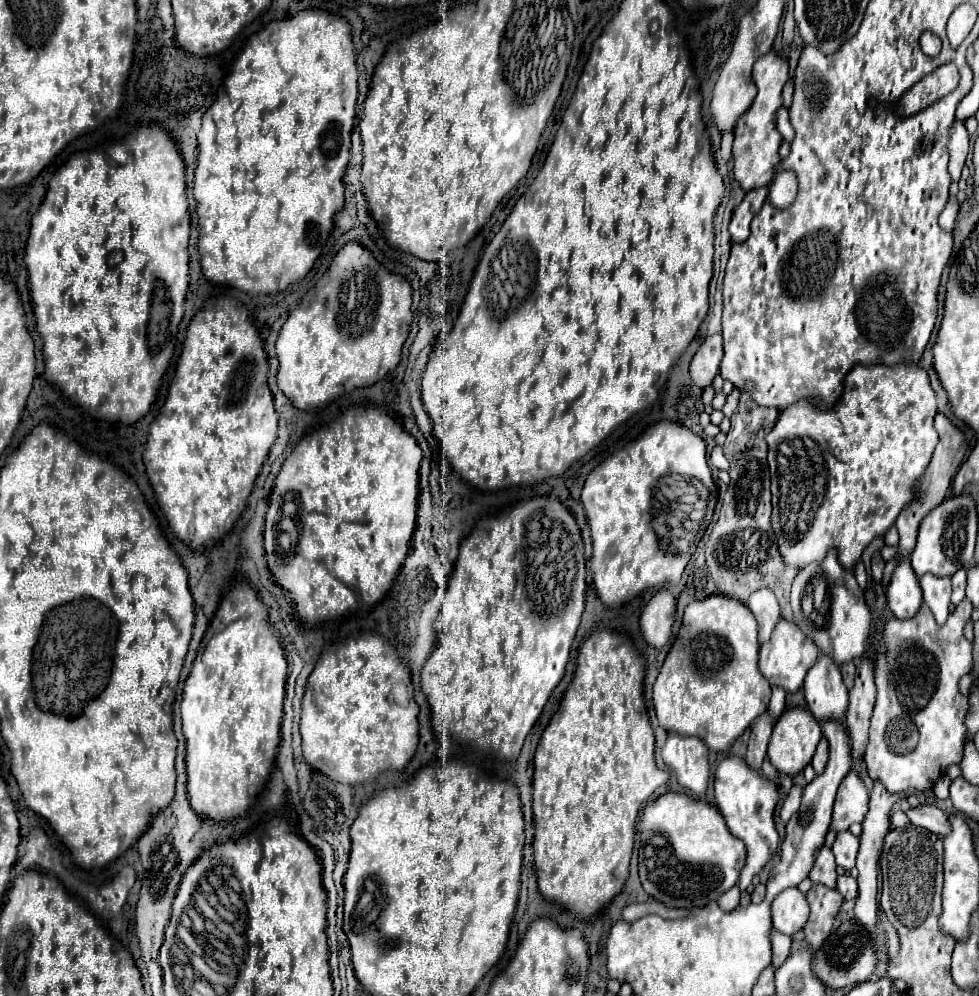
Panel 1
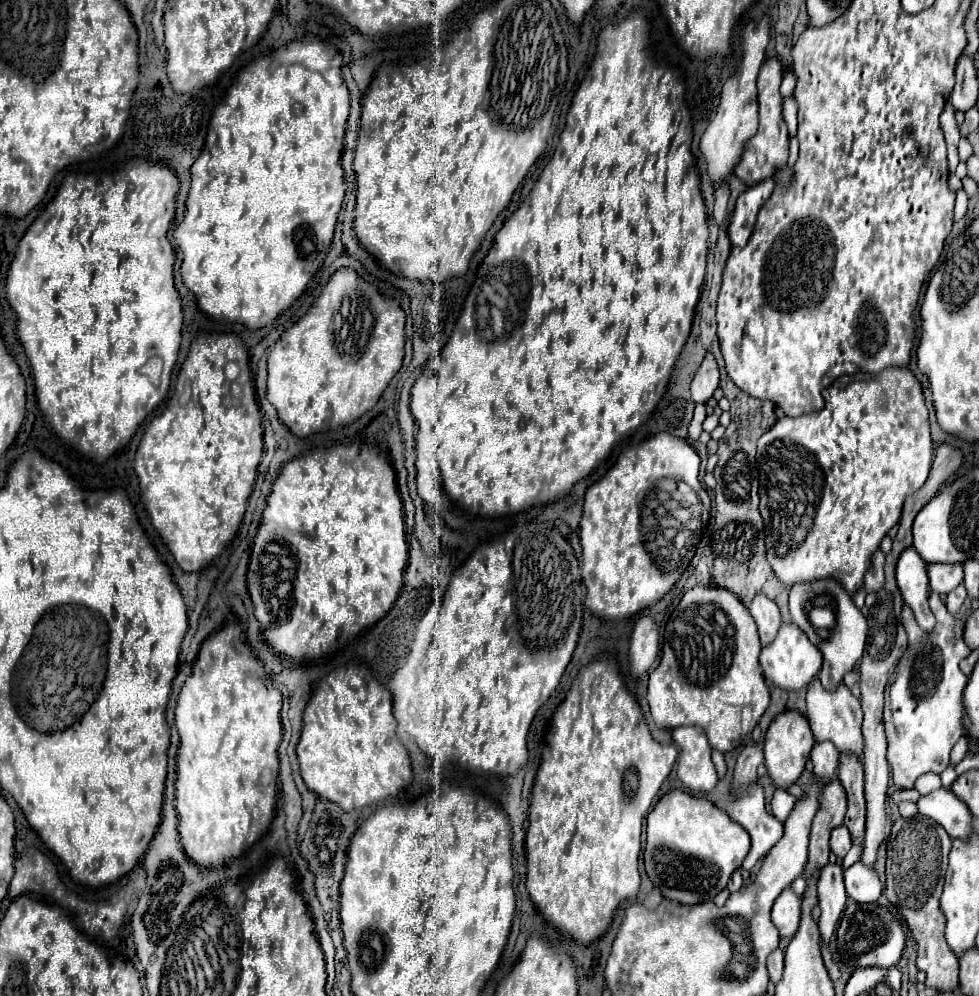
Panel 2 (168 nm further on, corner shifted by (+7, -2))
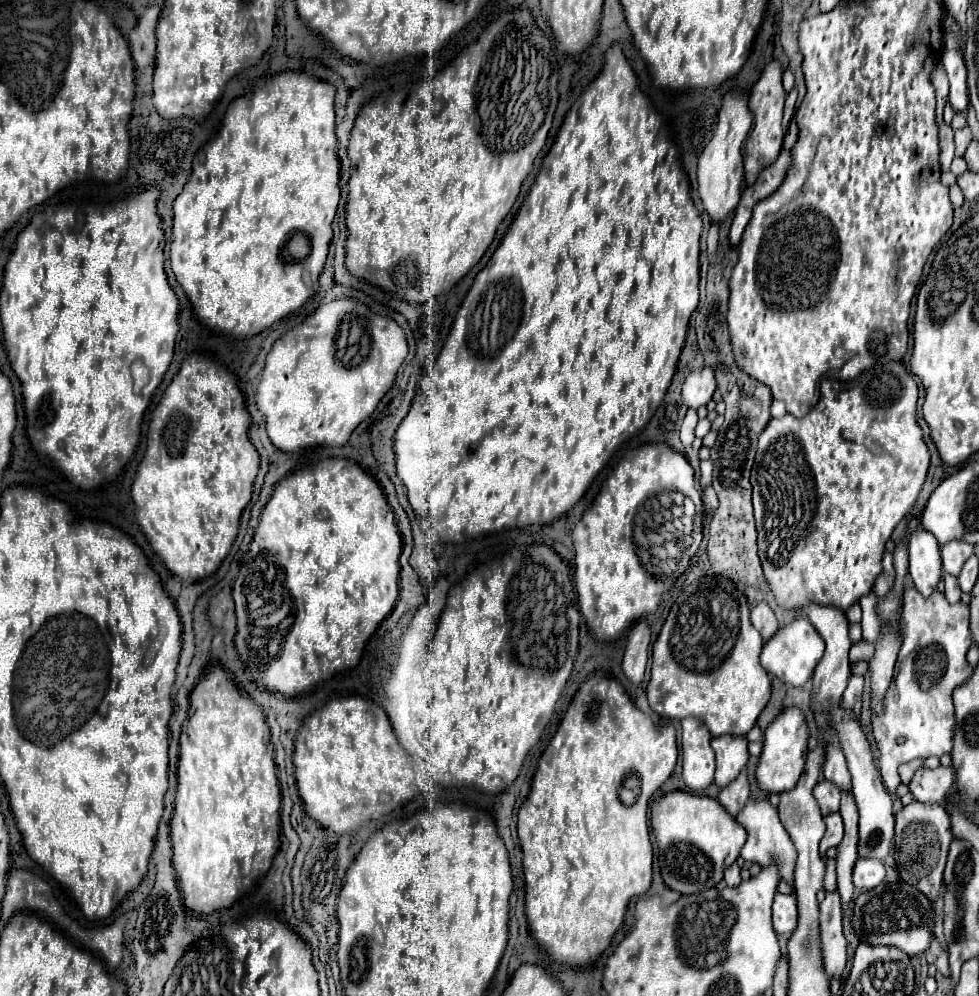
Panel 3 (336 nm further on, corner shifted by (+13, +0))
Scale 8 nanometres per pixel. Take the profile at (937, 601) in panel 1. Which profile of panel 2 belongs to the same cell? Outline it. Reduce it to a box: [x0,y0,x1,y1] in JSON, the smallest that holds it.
[927,564,963,598]

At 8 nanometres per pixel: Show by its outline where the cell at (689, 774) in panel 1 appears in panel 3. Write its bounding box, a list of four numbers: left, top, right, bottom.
[683,718,715,792]

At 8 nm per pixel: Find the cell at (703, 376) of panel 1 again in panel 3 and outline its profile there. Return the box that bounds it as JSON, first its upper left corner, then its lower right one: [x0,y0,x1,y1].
[683,366,717,410]

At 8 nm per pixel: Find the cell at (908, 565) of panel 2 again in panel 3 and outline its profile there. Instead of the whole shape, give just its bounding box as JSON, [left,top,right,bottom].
[909,526,941,596]

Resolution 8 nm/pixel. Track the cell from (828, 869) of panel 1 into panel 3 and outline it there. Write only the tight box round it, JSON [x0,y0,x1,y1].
[819,892,847,978]

